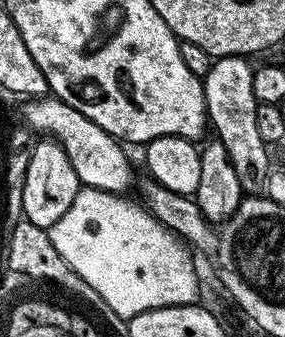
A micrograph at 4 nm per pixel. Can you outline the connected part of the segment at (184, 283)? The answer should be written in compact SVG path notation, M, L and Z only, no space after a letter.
M79 188L76 199L72 199L72 207L56 219L56 223L48 230L52 239L52 247L64 255L64 259L120 315L129 319L144 311L152 311L160 307L173 305L193 305L198 297L198 273L194 270L194 257L191 246L181 240L178 234L166 229L141 204L133 205L126 195L100 191L99 189Z

